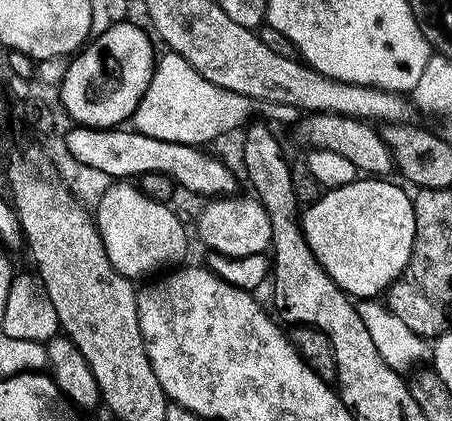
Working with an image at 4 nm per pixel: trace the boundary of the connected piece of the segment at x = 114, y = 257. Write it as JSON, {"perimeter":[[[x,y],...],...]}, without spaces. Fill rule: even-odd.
{"perimeter":[[[129,181],[112,182],[105,191],[93,216],[102,236],[102,242],[105,243],[106,257],[119,274],[138,279],[169,262],[173,262],[173,265],[184,262],[181,260],[186,257],[189,249],[187,231],[180,219],[169,208],[171,207],[166,202],[149,199],[138,189],[138,186]]]}

